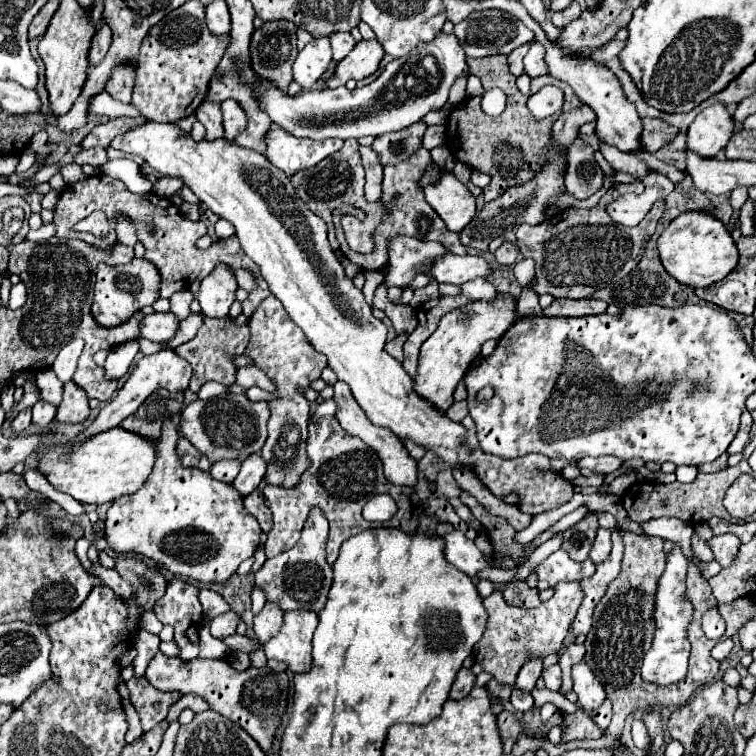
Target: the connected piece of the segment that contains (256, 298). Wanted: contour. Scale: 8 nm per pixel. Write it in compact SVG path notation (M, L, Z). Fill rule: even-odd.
M255 271L255 275L257 275L257 289L255 289L253 293L249 293L249 297L241 303L245 317L249 317L251 311L253 311L253 307L257 307L257 305L271 293L271 291L269 291L269 285L267 285L265 281L261 281L261 275L259 275L257 271Z

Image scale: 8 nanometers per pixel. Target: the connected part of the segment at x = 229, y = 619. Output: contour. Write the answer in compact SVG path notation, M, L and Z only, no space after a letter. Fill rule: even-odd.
M229 611L229 613L223 613L223 615L217 615L209 621L210 633L217 639L223 639L227 635L233 635L235 633L235 625L239 621L239 615Z

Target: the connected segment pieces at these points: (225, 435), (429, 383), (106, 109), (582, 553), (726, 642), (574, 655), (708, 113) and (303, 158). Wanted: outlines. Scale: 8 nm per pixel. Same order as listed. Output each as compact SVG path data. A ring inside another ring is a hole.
M221 395L209 401L195 399L181 411L179 431L191 441L195 449L209 457L209 461L217 459L239 459L243 461L251 453L259 453L265 437L267 437L267 419L269 409L267 405L253 403L245 395Z
M497 293L493 301L473 301L467 303L447 315L441 317L439 327L435 333L421 345L419 353L419 369L415 377L415 389L421 393L421 397L433 401L439 409L449 409L453 403L453 391L461 377L465 375L465 369L473 363L473 359L481 353L481 345L487 339L499 339L505 329L515 321L515 297Z
M103 91L101 95L95 95L89 101L89 113L101 115L101 117L119 117L119 115L127 115L127 105Z
M591 511L585 519L581 519L577 525L561 531L559 535L563 537L561 549L567 551L567 555L573 561L585 561L589 557L589 551L595 541L595 531L597 531L597 513Z
M721 639L715 647L713 647L713 657L717 659L717 661L725 661L727 657L729 657L729 653L731 653L731 649L733 649L733 641L731 639Z
M567 645L561 659L559 659L559 665L563 669L563 685L561 685L561 693L565 695L567 691L573 689L573 681L571 681L571 669L573 665L577 665L579 661L583 661L583 655L585 655L585 647L583 645Z
M715 103L703 109L687 131L687 149L701 157L715 157L733 137L735 123L727 111L727 105Z
M273 127L267 133L265 157L269 157L273 165L289 173L291 177L301 169L317 165L321 159L335 153L339 147L341 147L339 139L321 139L321 141L313 141L307 137L299 139L281 127Z

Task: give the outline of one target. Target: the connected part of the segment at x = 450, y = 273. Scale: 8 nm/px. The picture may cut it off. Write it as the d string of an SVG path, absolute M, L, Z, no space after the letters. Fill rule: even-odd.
M445 255L437 259L429 271L439 283L453 283L463 285L465 281L471 281L475 277L487 279L491 275L491 267L485 257L481 255Z

